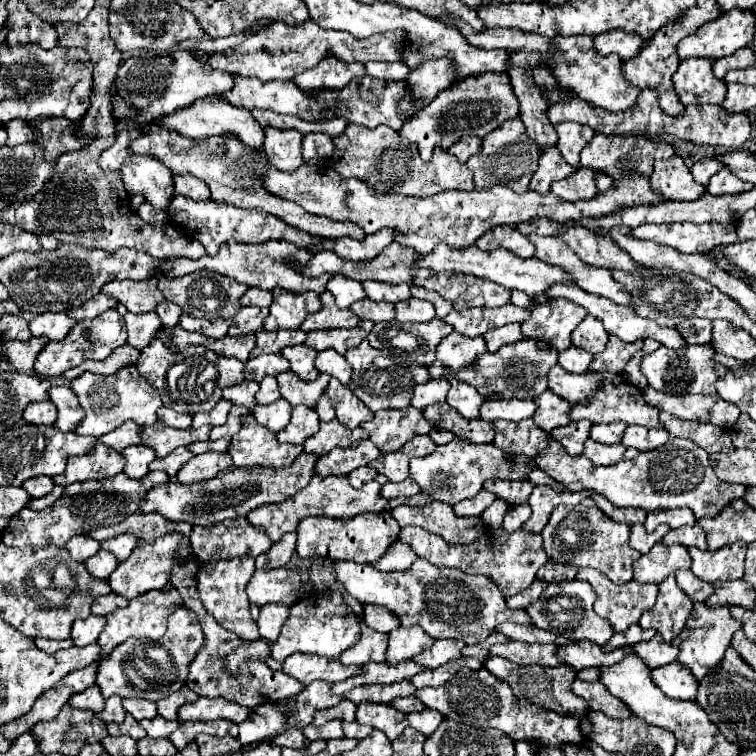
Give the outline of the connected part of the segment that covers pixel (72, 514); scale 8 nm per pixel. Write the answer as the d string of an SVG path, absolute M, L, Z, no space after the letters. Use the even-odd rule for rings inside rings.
M148 472L140 480L128 478L126 474L116 474L106 480L88 480L88 482L70 484L64 488L62 498L58 498L52 506L40 512L24 508L16 516L12 516L2 534L2 542L14 548L50 546L50 544L62 548L76 534L88 534L90 530L96 530L100 526L120 524L124 518L128 518L128 514L140 512L140 498L144 498L144 494L152 490L152 486L158 486L164 482L170 482L168 474Z

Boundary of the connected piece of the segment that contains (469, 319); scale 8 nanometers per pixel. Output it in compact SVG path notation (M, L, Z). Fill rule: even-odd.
M504 304L500 308L472 308L464 312L452 310L444 322L452 324L464 336L482 336L492 328L500 328L510 322L524 322L530 318L528 308L518 308L514 304Z

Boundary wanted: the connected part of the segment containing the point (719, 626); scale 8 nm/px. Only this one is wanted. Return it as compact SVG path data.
M694 602L694 610L692 610L688 622L686 622L686 628L672 642L674 646L680 648L678 662L688 666L692 670L692 674L698 680L702 680L708 674L708 670L712 670L720 662L720 658L724 656L726 648L730 646L732 634L738 628L740 628L740 622L730 616L730 608L728 606L706 606L704 602Z

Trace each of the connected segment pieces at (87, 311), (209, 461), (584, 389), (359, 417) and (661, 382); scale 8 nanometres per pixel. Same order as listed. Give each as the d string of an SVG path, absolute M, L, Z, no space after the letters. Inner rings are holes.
M98 294L96 298L90 298L88 302L84 302L84 306L78 306L78 308L72 308L72 310L66 310L68 316L76 318L76 320L84 320L84 318L96 318L98 314L110 310L110 308L116 308L116 300L108 294Z
M206 452L200 456L194 456L186 466L182 466L176 474L176 480L180 484L192 484L202 482L218 476L220 472L228 470L232 466L232 458L228 452Z
M558 364L548 372L548 388L572 404L588 404L602 382L616 378L616 372L584 372L570 374Z
M336 378L330 380L326 392L332 400L338 422L348 426L350 430L354 430L362 422L368 422L374 418L374 414L368 410L368 406L364 406L364 402L360 402L348 386L342 386L340 382L336 382Z
M710 344L704 346L684 346L684 350L668 350L666 346L660 346L656 352L646 354L640 368L644 376L648 378L648 384L660 392L666 394L704 394L714 396L716 388L714 382L718 380L718 374L714 370L714 348Z

